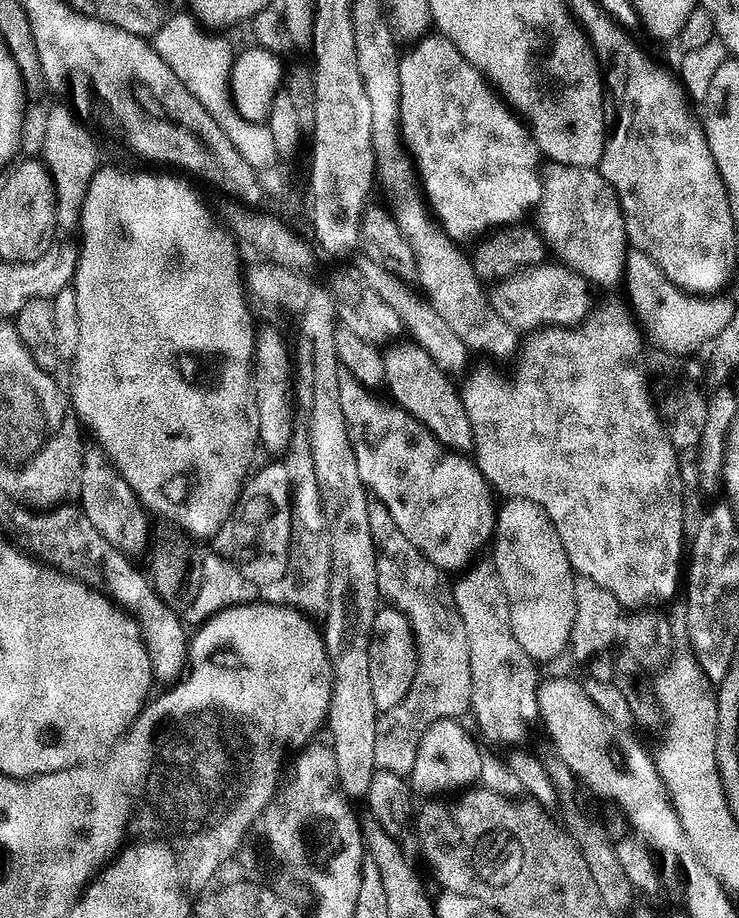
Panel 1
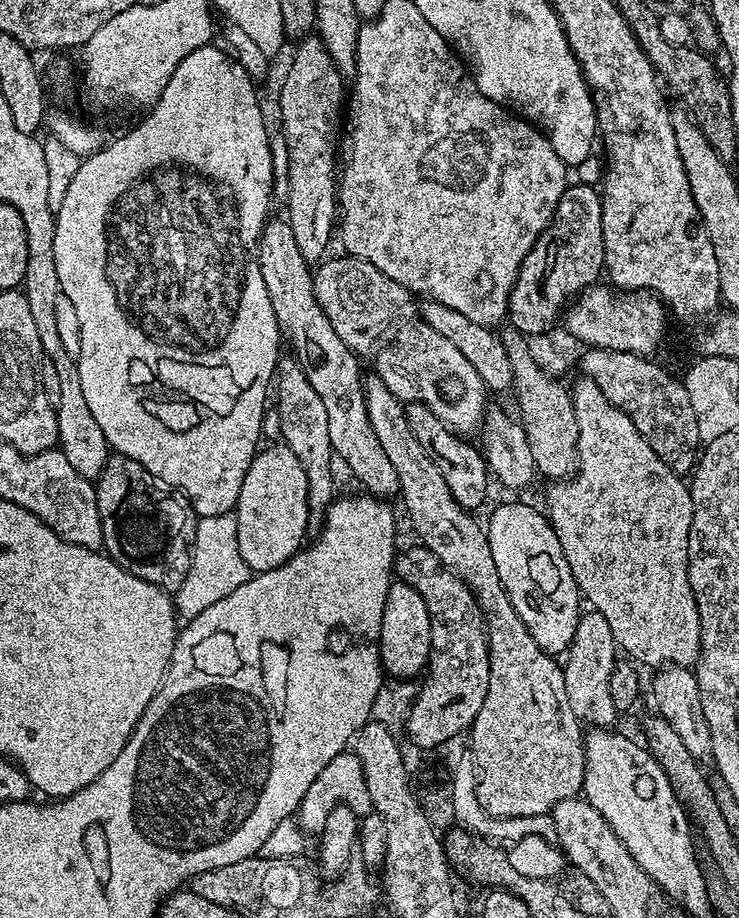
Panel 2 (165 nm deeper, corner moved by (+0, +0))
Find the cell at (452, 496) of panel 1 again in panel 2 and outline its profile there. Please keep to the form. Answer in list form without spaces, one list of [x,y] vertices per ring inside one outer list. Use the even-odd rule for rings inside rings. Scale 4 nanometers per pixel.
[[[269,219],[265,224],[260,241],[258,242],[258,266],[262,270],[262,282],[266,282],[266,294],[270,294],[270,306],[274,306],[276,321],[281,333],[292,343],[291,355],[302,366],[306,378],[310,378],[310,386],[322,403],[326,406],[326,418],[330,425],[330,446],[337,457],[344,459],[344,464],[356,475],[356,480],[361,484],[363,491],[369,496],[377,498],[392,498],[400,491],[398,486],[398,474],[394,474],[394,465],[390,458],[382,450],[374,429],[370,427],[370,418],[366,414],[366,402],[364,401],[364,385],[362,383],[362,372],[352,368],[353,357],[346,343],[338,338],[337,331],[330,324],[330,319],[319,306],[318,298],[312,285],[313,269],[309,261],[302,258],[298,250],[298,242],[294,239],[294,230],[290,230],[287,219]]]

